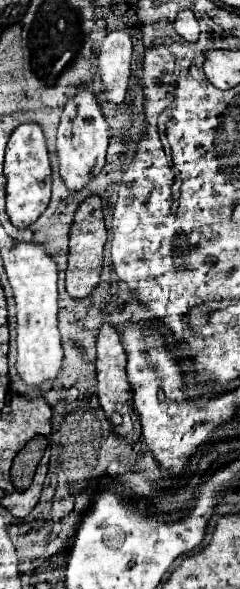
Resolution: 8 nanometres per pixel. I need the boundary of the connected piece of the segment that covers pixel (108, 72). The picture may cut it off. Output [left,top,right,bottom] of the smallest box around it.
[100,29,132,103]

